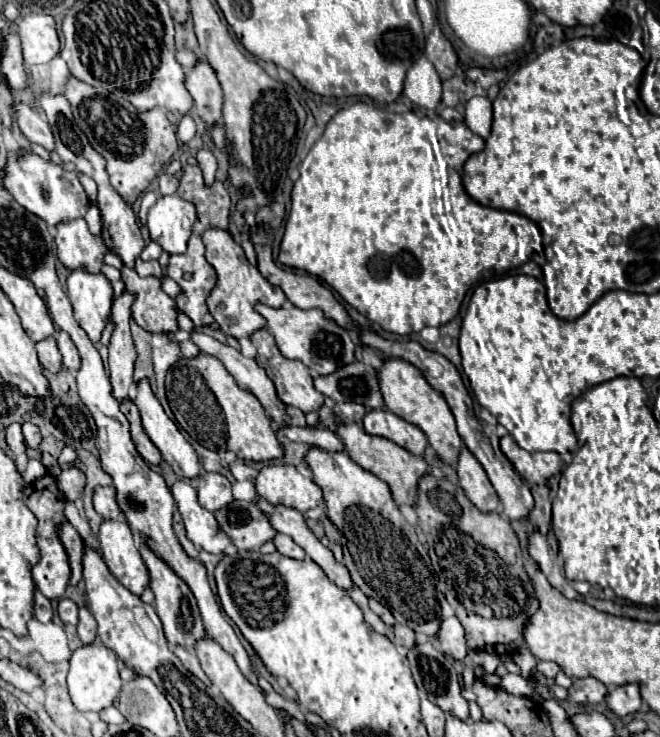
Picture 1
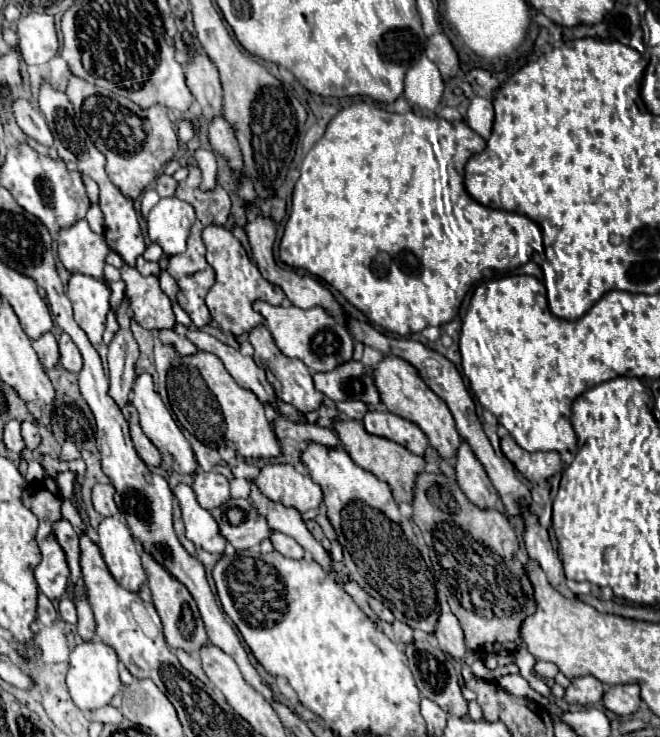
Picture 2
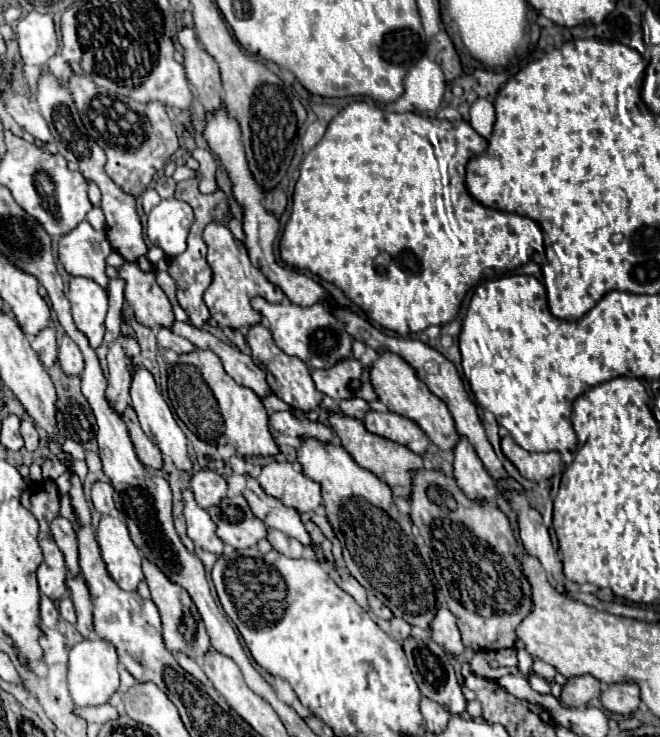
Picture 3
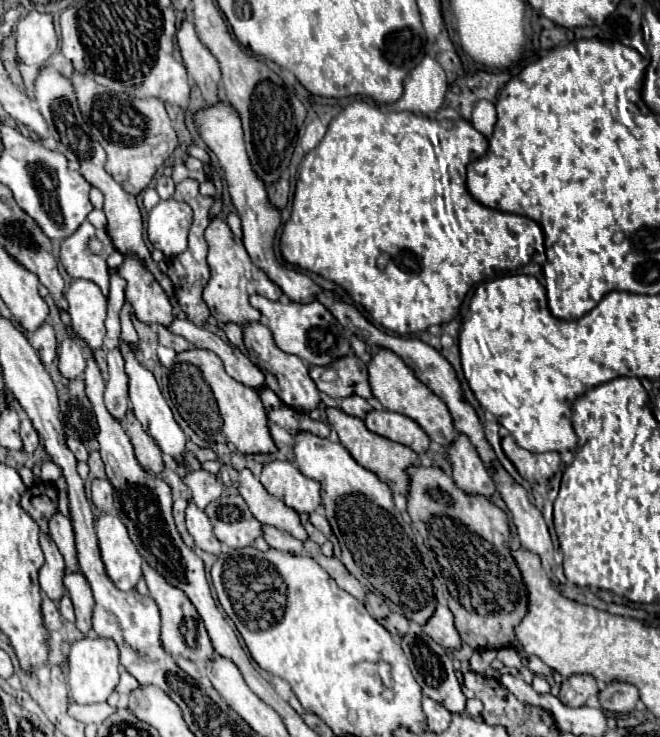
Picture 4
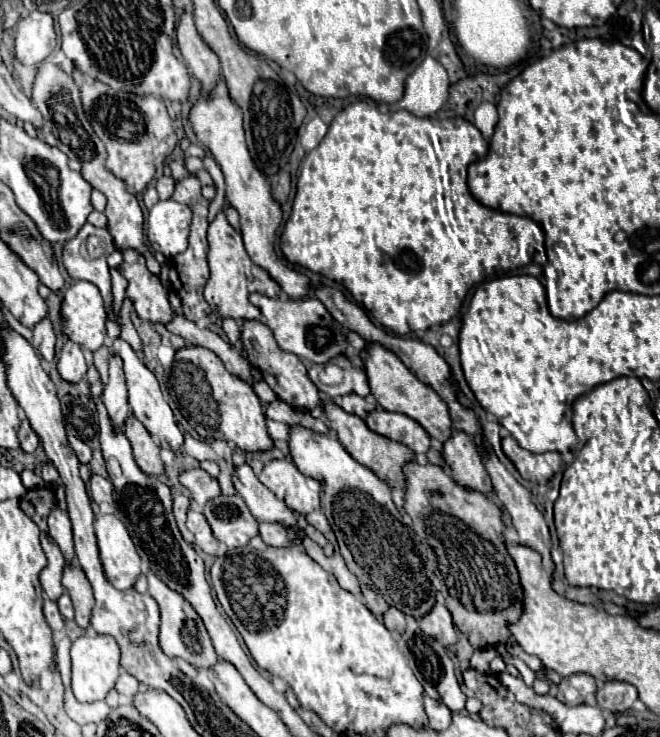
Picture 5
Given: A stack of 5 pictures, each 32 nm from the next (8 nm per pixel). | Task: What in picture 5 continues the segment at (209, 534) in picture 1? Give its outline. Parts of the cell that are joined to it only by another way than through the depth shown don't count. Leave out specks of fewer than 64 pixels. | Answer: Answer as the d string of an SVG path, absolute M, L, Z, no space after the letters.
M194 508L188 510L188 520L186 520L188 530L194 534L194 546L204 550L206 554L216 554L220 548L220 542L214 538L212 528L206 520L206 516Z

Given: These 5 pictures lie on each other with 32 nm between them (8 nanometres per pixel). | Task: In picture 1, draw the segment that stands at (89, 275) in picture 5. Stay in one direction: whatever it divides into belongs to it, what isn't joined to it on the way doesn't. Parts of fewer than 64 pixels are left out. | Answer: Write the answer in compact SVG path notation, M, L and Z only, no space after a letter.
M64 220L64 224L56 224L56 246L60 262L70 270L84 266L88 272L100 272L104 254L108 252L102 238L88 232L84 220Z

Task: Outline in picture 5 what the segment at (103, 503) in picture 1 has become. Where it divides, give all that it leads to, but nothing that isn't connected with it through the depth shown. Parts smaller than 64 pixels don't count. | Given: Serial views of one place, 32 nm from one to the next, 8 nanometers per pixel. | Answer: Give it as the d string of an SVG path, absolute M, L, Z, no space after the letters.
M92 476L90 488L92 488L92 500L96 504L102 504L102 502L112 504L112 482L110 480L102 476Z

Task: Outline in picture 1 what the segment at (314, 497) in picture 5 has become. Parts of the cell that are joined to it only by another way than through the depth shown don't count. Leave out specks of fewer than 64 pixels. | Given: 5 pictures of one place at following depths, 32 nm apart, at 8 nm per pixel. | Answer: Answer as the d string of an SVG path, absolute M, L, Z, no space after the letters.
M264 466L254 482L256 492L260 498L264 498L268 504L272 506L286 506L286 508L296 508L298 512L306 512L310 508L316 508L322 502L322 490L318 484L314 484L314 480L306 478L304 474L300 474L294 466Z

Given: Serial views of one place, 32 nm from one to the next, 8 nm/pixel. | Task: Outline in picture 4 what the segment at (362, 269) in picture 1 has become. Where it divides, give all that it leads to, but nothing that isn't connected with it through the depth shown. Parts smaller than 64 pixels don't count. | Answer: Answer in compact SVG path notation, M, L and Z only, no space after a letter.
M356 100L356 102L348 104L328 124L328 130L326 130L326 136L322 138L322 142L314 150L310 150L300 164L294 202L292 202L292 216L284 224L282 236L280 236L282 258L292 266L300 266L304 270L316 272L322 278L332 280L334 284L342 286L350 294L350 298L368 312L368 316L372 320L376 320L378 324L382 324L384 328L388 328L400 336L406 336L412 332L422 332L432 324L450 322L452 318L456 318L466 292L472 290L471 288L480 282L486 282L496 276L510 274L510 272L518 274L522 270L522 266L528 262L543 265L547 261L544 232L538 224L534 224L526 216L486 208L480 202L476 202L470 196L470 192L466 190L466 166L472 160L484 156L486 150L488 150L488 140L470 122L466 122L462 118L460 120L437 121L426 116L416 116L412 112L380 112L378 106L370 106L364 100Z

